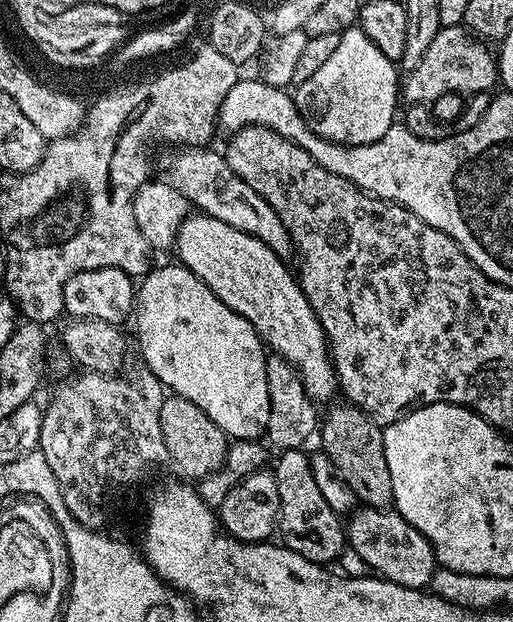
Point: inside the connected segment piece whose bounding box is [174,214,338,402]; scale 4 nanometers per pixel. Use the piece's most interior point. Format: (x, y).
(247, 274)

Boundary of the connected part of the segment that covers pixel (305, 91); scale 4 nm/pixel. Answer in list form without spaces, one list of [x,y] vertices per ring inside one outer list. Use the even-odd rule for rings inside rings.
[[[353,26],[340,33],[340,41],[330,59],[295,89],[296,107],[310,130],[323,140],[349,146],[378,142],[386,130],[394,127],[396,96],[398,100],[396,72],[397,65],[370,42],[359,26]]]

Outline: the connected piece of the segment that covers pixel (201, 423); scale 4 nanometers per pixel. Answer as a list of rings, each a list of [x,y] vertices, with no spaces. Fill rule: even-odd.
[[[168,394],[165,397],[164,401],[159,401],[158,407],[168,460],[176,463],[177,470],[184,478],[192,478],[188,476],[199,478],[214,474],[224,465],[224,459],[228,456],[230,437],[207,414],[198,410],[194,402],[175,394]]]

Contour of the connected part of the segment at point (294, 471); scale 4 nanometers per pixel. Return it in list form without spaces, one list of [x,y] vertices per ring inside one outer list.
[[[290,448],[281,451],[279,455],[280,461],[274,467],[280,495],[279,539],[285,548],[302,554],[302,558],[321,566],[331,565],[331,560],[338,559],[344,548],[346,552],[345,525],[330,502],[322,498],[322,490],[318,490],[318,482],[314,482],[309,453],[299,448]]]

